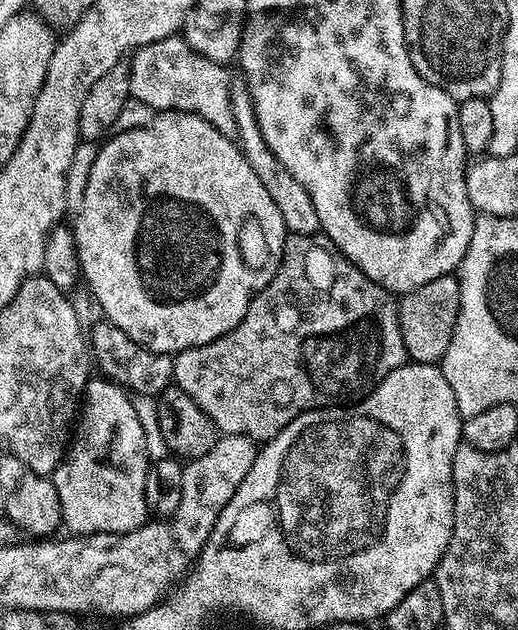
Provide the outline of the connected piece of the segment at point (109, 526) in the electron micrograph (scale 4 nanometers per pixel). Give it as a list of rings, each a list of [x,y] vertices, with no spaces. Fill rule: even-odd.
[[[88,378],[69,450],[53,476],[68,532],[120,535],[142,527],[149,519],[145,493],[148,466],[145,433],[141,433],[132,396],[110,379]]]

